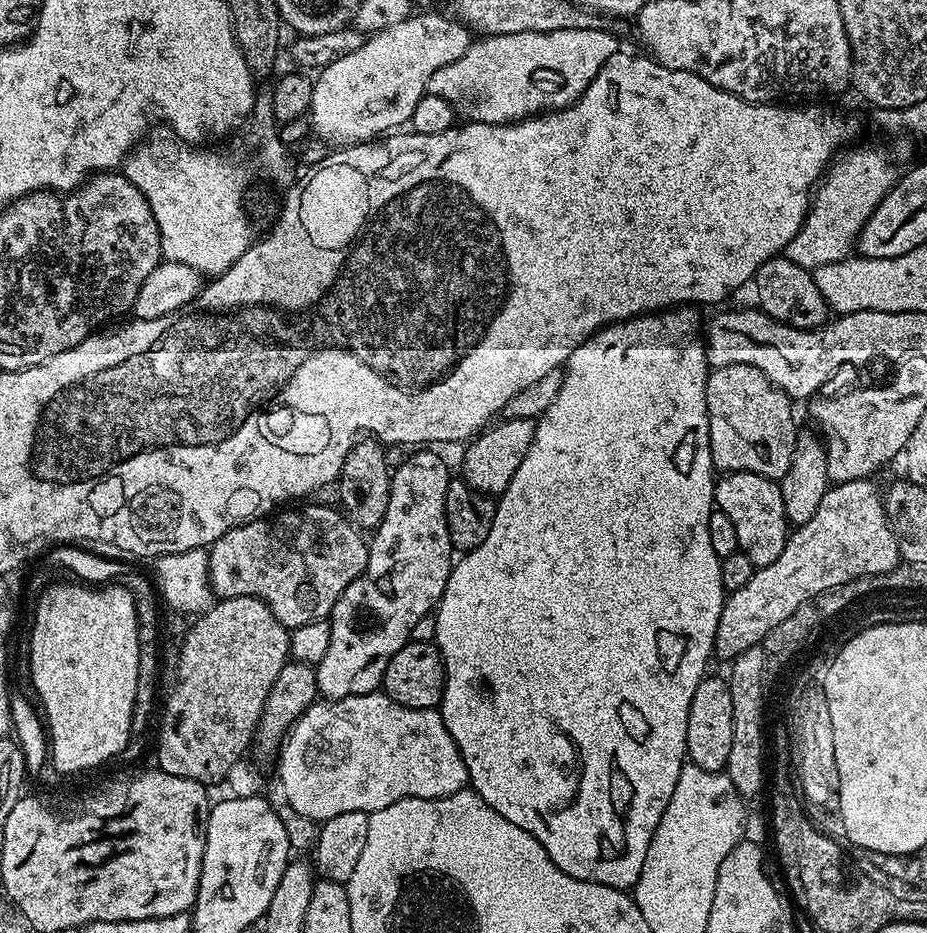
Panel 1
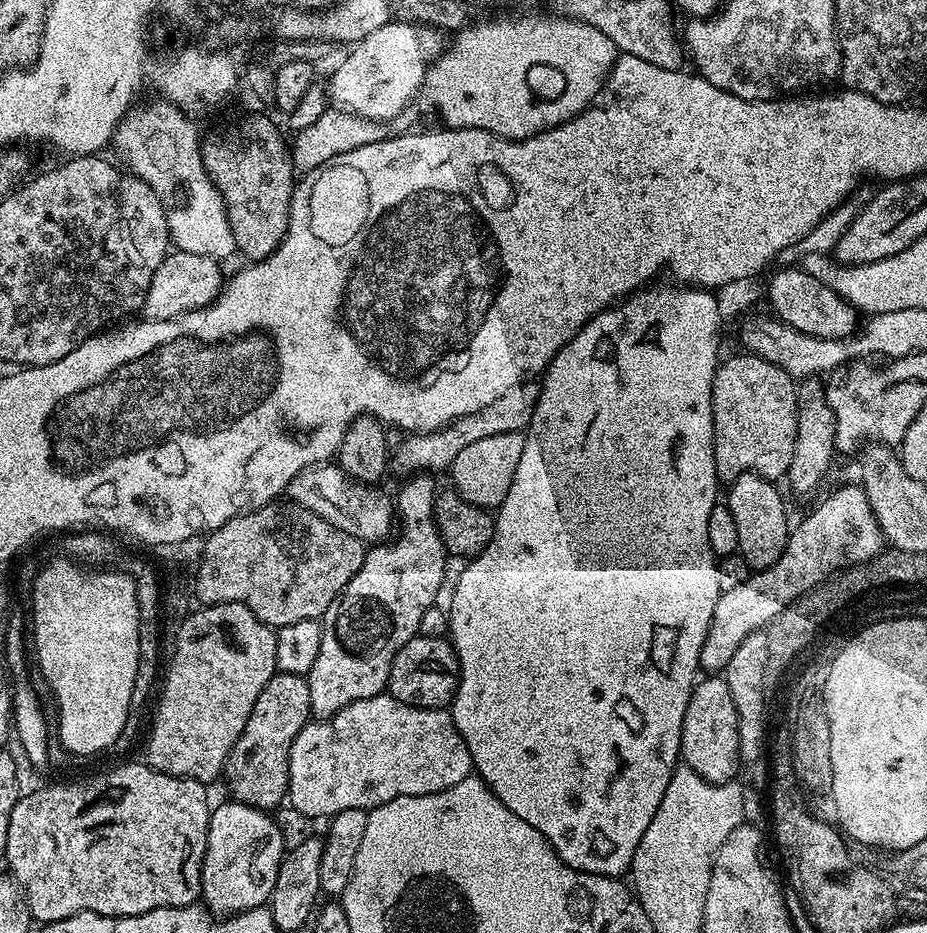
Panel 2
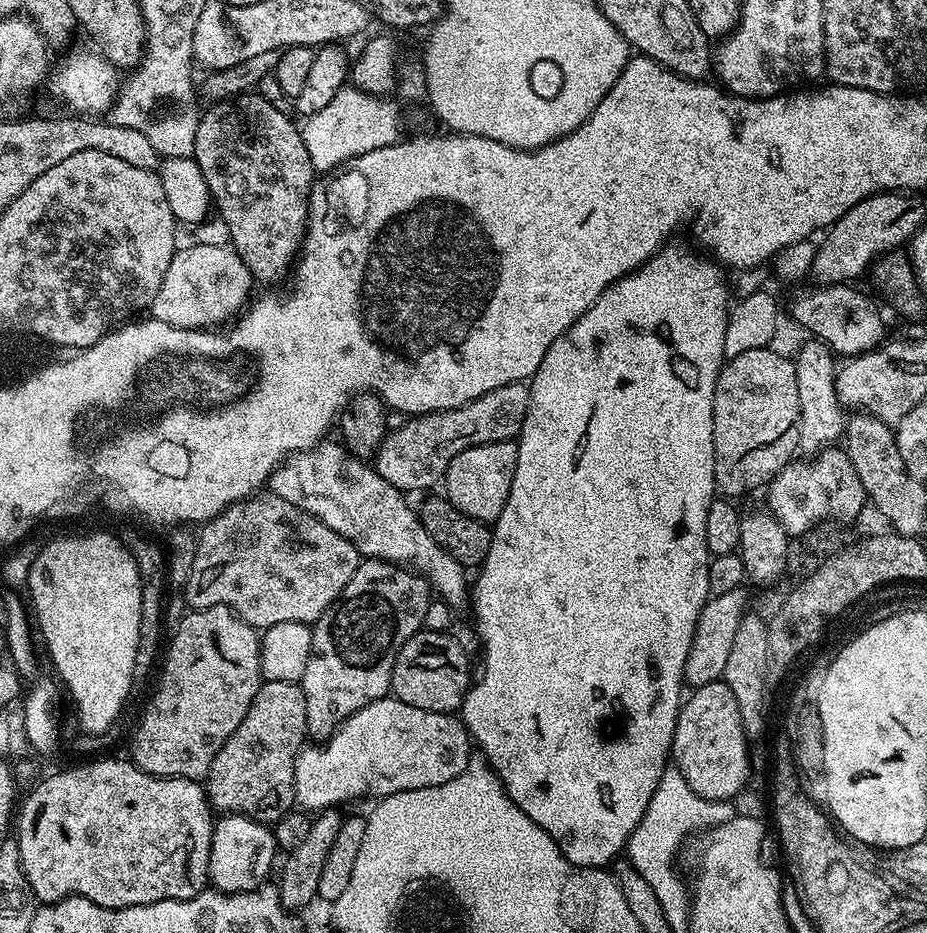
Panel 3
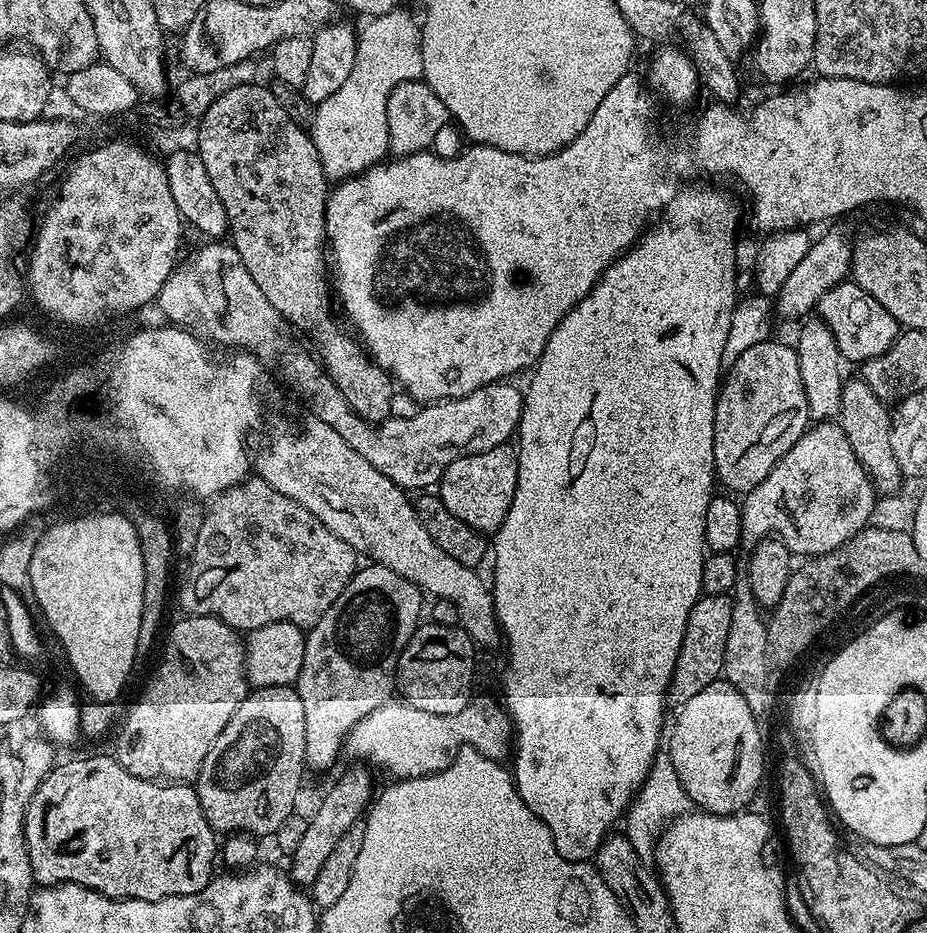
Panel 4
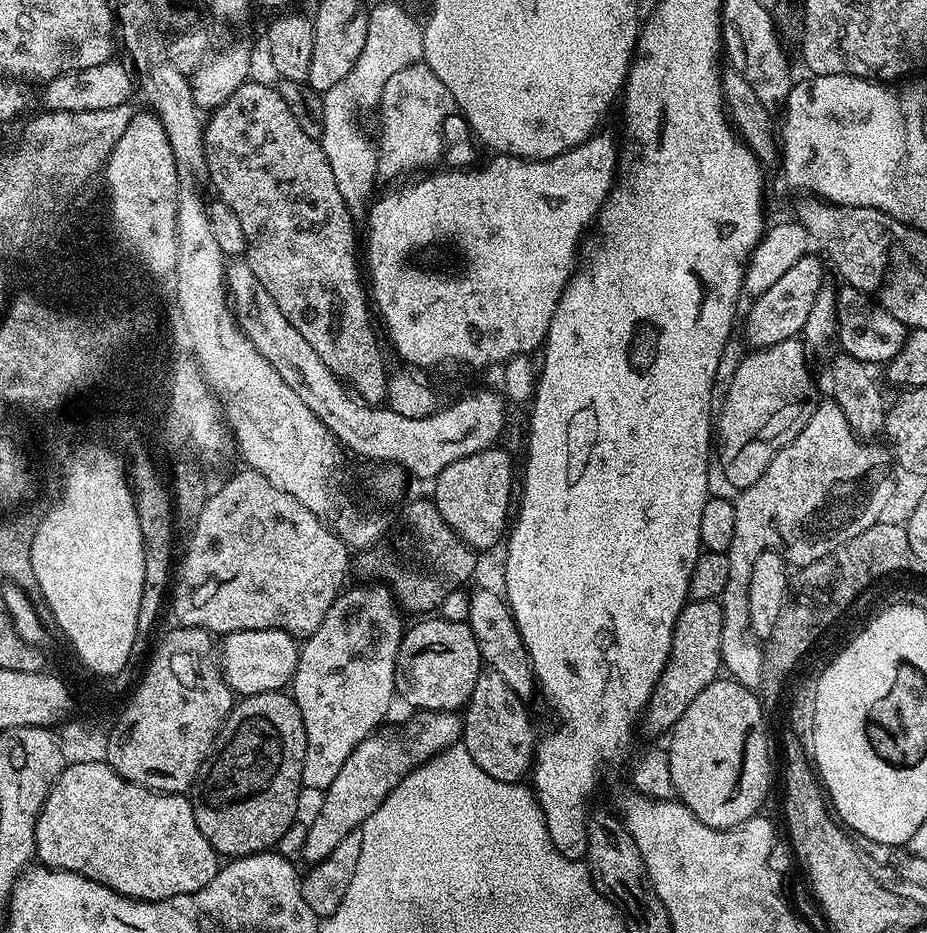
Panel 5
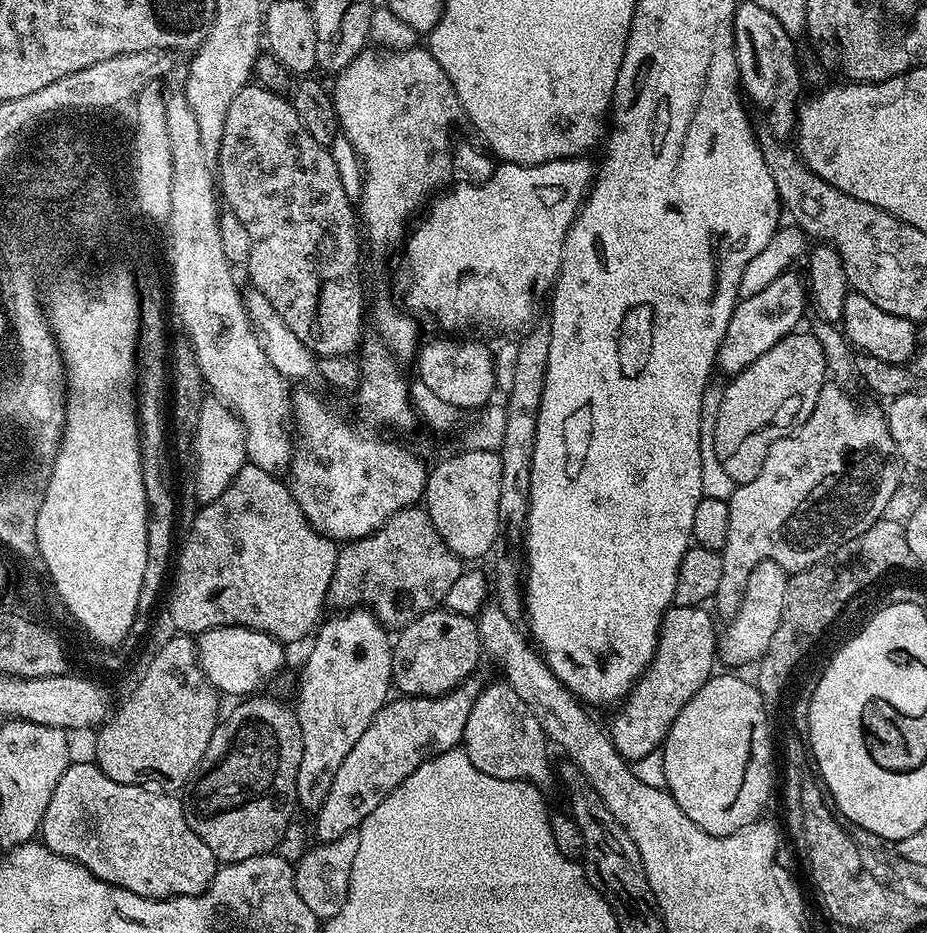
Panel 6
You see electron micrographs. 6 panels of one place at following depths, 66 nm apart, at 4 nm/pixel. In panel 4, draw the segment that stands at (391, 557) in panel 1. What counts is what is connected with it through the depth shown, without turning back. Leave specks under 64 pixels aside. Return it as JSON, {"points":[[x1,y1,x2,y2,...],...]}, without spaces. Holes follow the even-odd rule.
{"points":[[369,563,352,576,352,581,334,598,334,606,322,614,322,618,312,628,307,629,305,657,301,672,294,683,298,698,302,698,302,711,306,717,305,765,316,772,324,772,345,751,350,730,372,710,388,703,394,696,396,683,396,663,406,646,406,642,416,632,421,623,420,599,422,593,406,578,394,574,394,570,381,564]]}

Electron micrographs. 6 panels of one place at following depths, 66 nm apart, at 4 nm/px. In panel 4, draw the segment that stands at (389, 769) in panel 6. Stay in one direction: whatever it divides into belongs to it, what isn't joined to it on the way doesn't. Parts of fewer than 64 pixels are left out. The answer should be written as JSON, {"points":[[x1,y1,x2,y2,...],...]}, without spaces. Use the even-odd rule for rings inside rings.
{"points":[[364,766,352,767,356,768,342,773,336,785,321,798,316,813,307,817,306,835,302,837,298,850,290,853,290,879,297,886,310,886,314,878,318,878,318,870,322,870,326,857,332,853,334,846,338,846,338,838,342,838,342,834,346,834,346,830,350,830,350,826,354,826,354,822,367,813,374,799,371,776,373,773]]}

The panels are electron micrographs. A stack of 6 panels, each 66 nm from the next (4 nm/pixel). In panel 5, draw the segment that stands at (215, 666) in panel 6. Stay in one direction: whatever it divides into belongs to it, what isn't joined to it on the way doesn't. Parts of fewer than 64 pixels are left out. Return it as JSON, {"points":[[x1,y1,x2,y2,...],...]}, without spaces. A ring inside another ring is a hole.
{"points":[[277,628,229,632,218,644,218,663,235,695,245,697,285,689,297,668,299,645,295,637]]}

